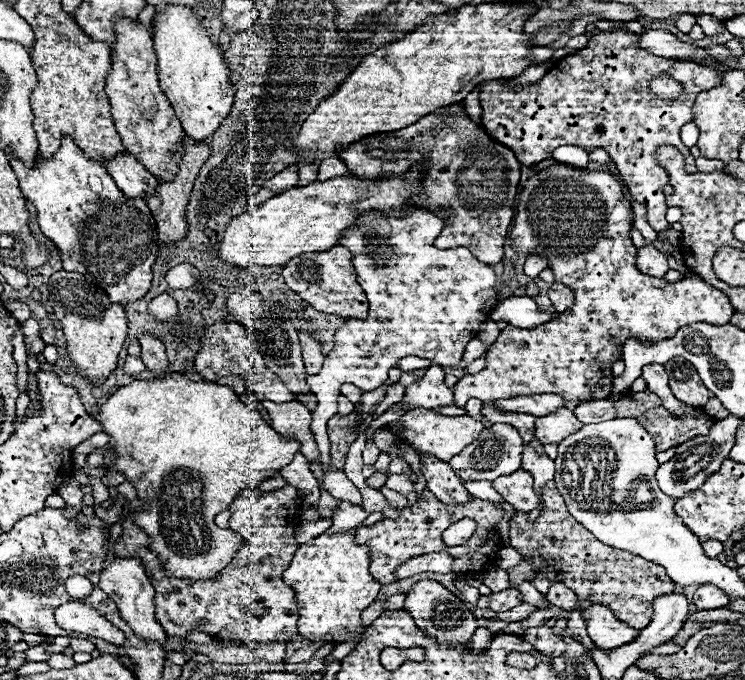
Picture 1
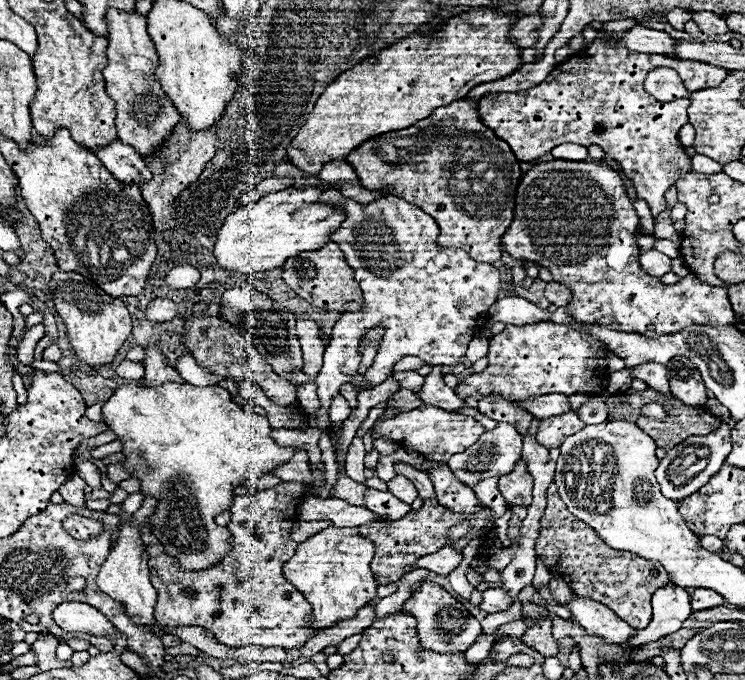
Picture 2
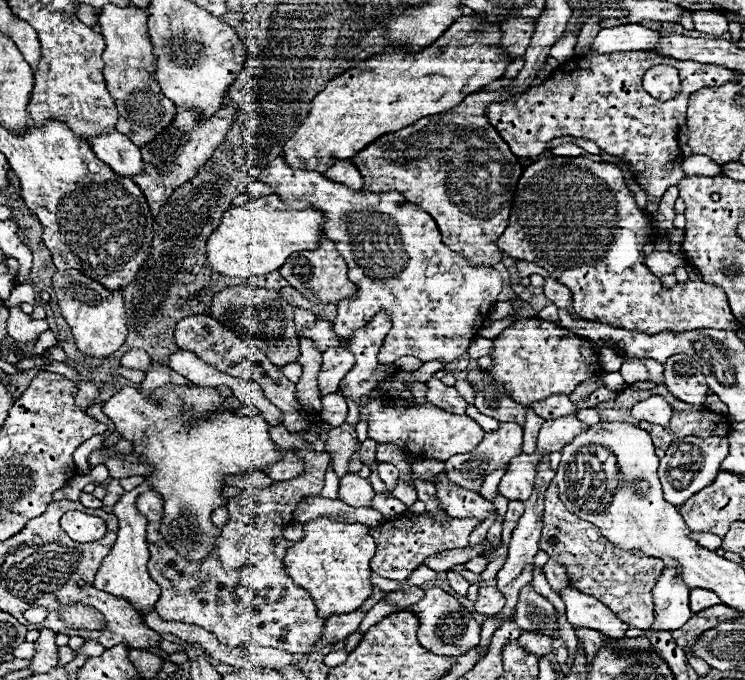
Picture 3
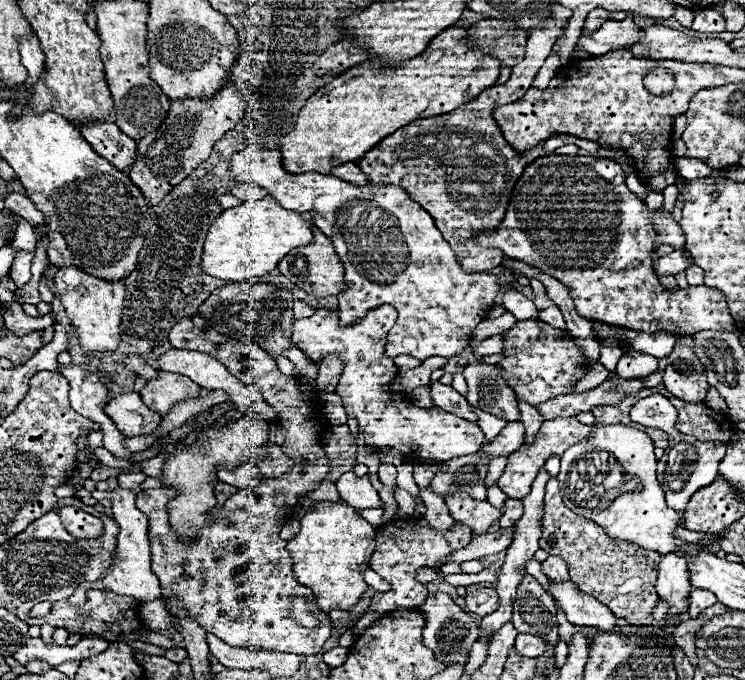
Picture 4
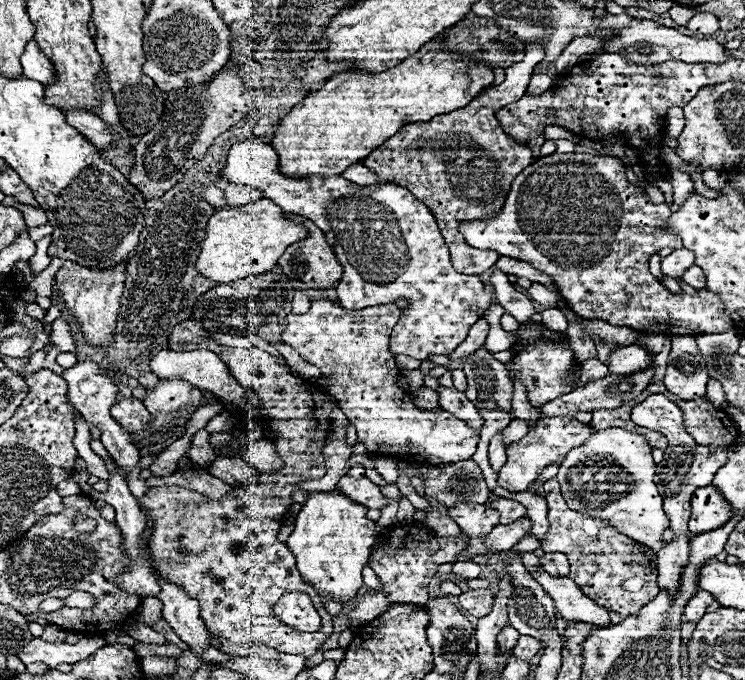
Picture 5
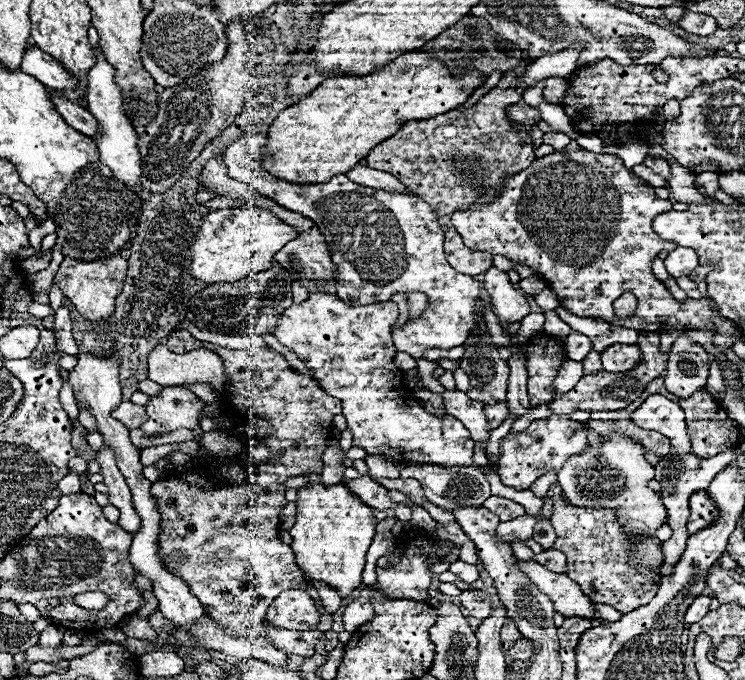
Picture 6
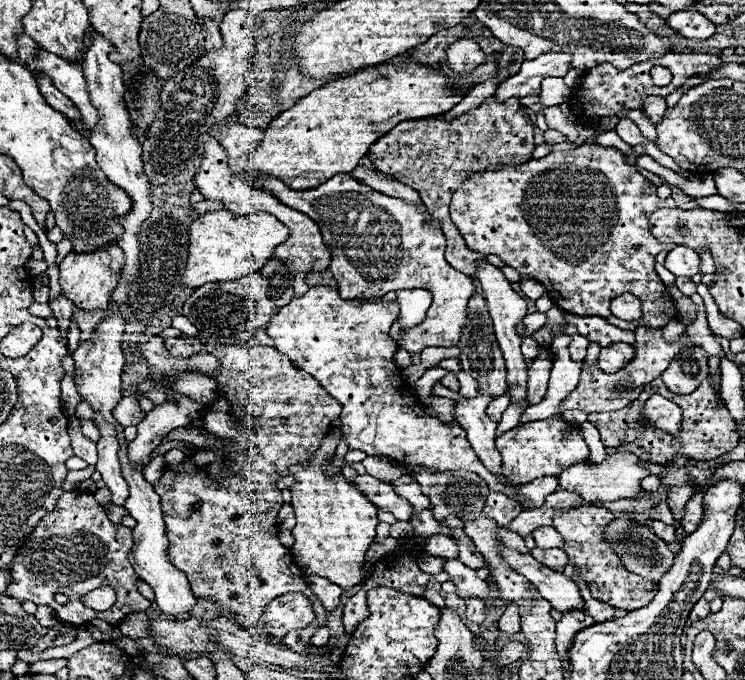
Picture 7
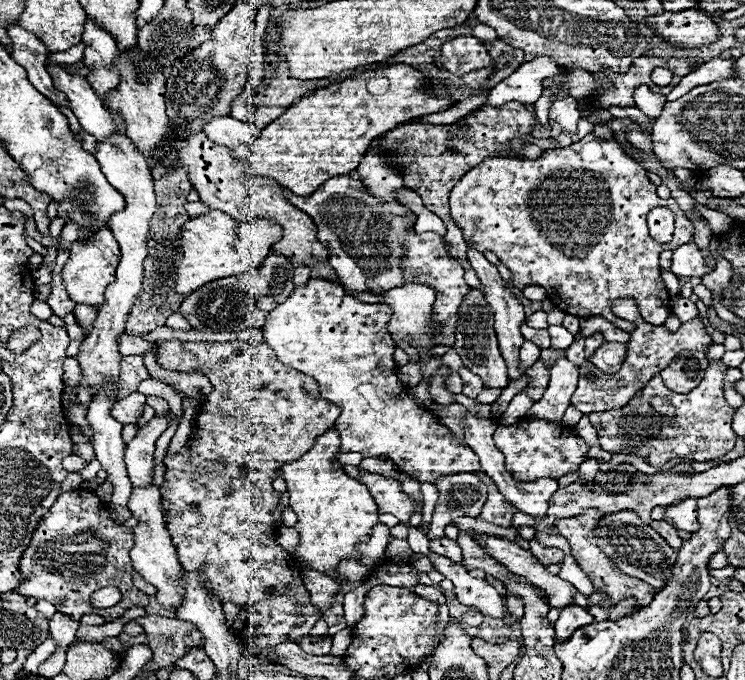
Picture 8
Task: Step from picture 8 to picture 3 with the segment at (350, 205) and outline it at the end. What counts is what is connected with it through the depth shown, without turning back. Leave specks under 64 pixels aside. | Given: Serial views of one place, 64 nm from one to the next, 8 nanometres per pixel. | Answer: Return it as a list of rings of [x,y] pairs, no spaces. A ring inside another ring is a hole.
[[[276,158],[262,170],[260,182],[276,188],[288,206],[316,206],[324,210],[328,222],[324,236],[332,242],[352,244],[354,252],[340,252],[348,264],[348,278],[358,286],[356,298],[338,304],[334,332],[344,342],[358,328],[372,320],[372,314],[386,312],[392,318],[388,340],[382,342],[378,362],[394,364],[402,356],[416,356],[422,362],[440,360],[444,364],[464,356],[470,340],[480,330],[484,314],[494,306],[502,278],[492,266],[470,266],[460,252],[440,242],[440,232],[432,216],[408,202],[398,192],[374,194],[350,190],[344,184],[326,180],[318,172],[294,170],[284,158]]]

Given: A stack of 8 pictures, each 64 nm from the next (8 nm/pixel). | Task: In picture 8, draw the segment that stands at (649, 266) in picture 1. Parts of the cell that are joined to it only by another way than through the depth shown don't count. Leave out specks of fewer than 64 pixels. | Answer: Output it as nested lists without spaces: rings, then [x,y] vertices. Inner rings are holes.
[[[682,244],[680,248],[676,248],[672,252],[672,266],[670,272],[674,272],[676,276],[698,276],[702,278],[704,274],[710,272],[710,268],[706,268],[704,258],[702,258],[702,250],[696,244]]]

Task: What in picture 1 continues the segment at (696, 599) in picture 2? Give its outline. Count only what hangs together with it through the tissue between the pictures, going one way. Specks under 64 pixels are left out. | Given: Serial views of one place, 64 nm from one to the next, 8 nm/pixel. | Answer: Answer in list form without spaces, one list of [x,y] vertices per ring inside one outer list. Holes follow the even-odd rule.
[[[704,584],[694,594],[694,604],[698,610],[714,610],[724,608],[728,604],[728,596],[714,584]]]

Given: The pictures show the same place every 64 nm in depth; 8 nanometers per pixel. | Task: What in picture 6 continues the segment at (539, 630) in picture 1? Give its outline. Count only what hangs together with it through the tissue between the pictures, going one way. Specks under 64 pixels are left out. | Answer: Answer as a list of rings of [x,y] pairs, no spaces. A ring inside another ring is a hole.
[[[520,638],[516,642],[516,646],[510,648],[510,656],[514,660],[528,660],[528,658],[532,658],[532,654],[534,654],[534,642],[528,638]]]

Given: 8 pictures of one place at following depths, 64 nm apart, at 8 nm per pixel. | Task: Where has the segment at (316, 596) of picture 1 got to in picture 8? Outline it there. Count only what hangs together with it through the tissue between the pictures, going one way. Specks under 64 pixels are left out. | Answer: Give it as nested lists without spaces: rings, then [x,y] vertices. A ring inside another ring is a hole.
[[[336,428],[328,430],[326,434],[322,434],[314,448],[308,450],[300,460],[292,462],[292,464],[284,464],[280,468],[280,478],[284,478],[288,482],[288,494],[290,494],[290,508],[298,514],[298,522],[296,522],[296,530],[300,534],[300,544],[294,552],[294,556],[308,568],[308,570],[316,570],[322,574],[328,574],[330,578],[338,580],[338,582],[346,582],[344,576],[338,574],[338,564],[342,560],[360,560],[360,554],[356,552],[356,546],[360,542],[368,542],[372,528],[378,524],[378,506],[372,500],[370,492],[356,480],[346,476],[344,470],[336,468],[332,464],[334,454],[338,452],[340,446],[340,434],[336,432]]]

